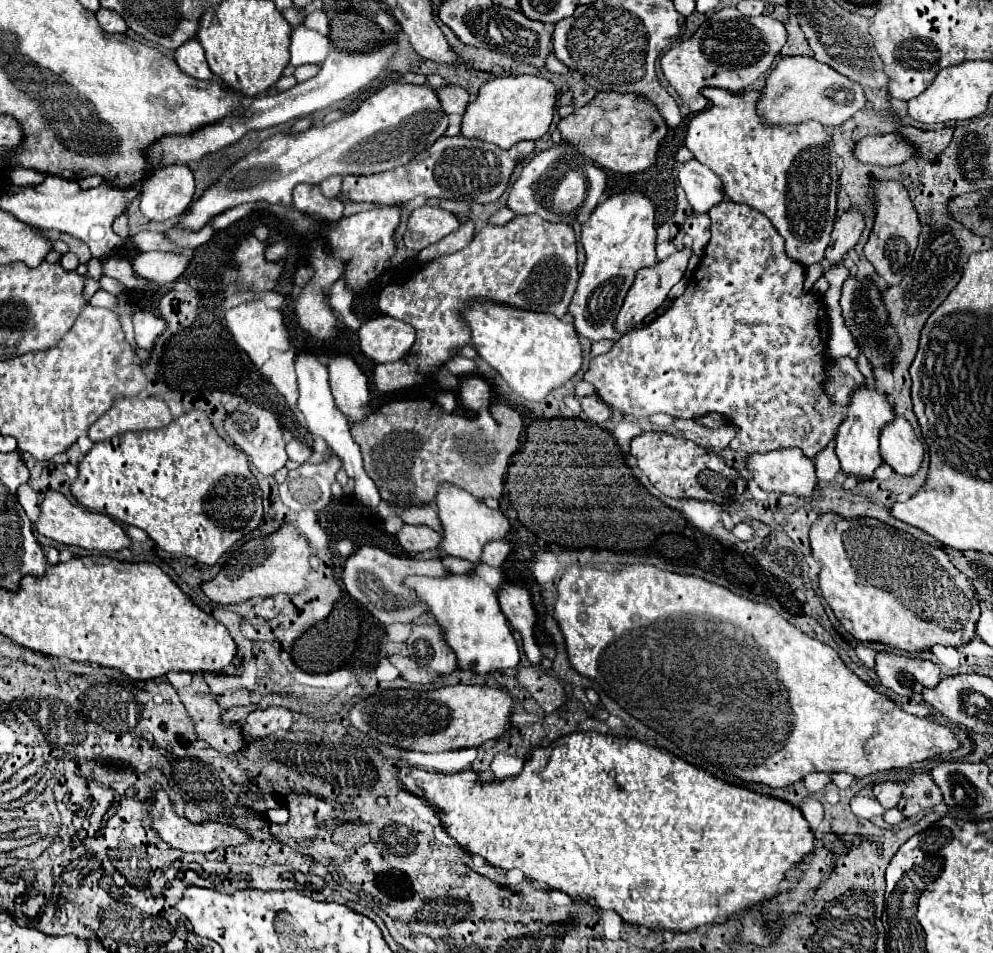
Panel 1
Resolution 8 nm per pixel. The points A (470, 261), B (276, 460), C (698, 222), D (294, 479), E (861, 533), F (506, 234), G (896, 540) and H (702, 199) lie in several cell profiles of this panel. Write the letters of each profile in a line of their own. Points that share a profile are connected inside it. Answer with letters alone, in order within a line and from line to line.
A F
B
C
D
E G
H

